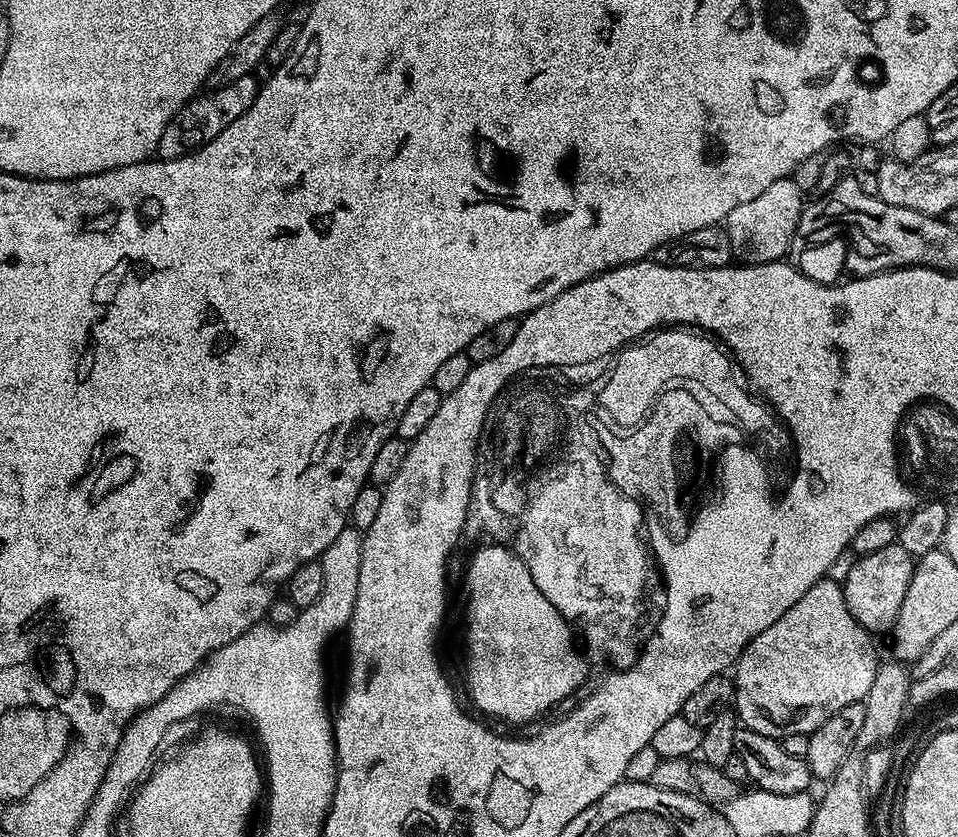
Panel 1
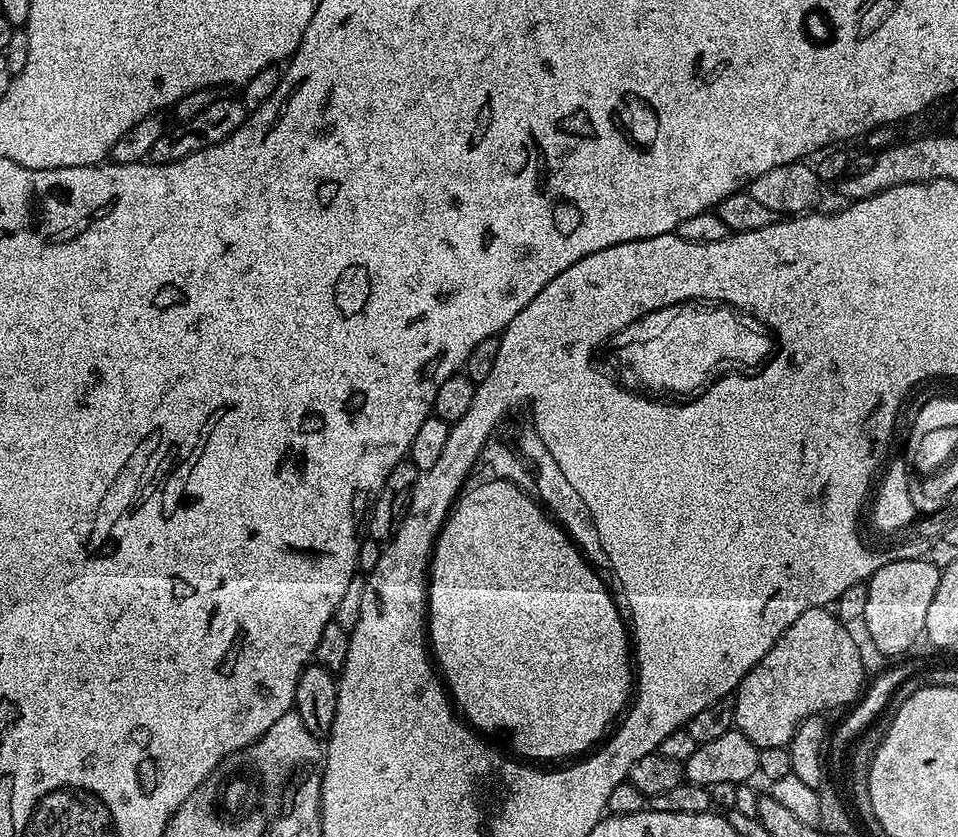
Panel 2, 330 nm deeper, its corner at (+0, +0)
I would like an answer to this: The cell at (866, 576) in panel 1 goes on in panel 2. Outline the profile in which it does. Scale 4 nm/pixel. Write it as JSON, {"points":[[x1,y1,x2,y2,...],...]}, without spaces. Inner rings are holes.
{"points":[[931,559,890,562,867,577,866,614,862,627,868,631,872,644,884,656,900,656,908,652,924,636,926,614,934,590,938,590,941,569]]}

